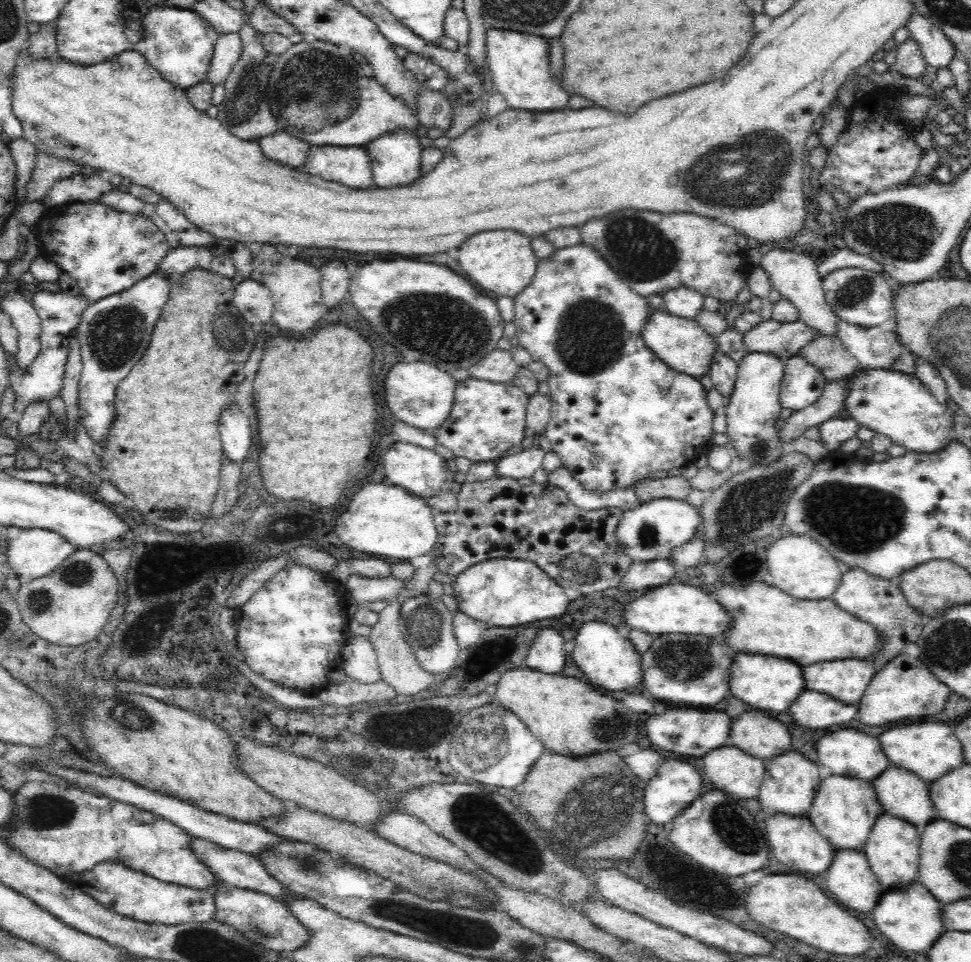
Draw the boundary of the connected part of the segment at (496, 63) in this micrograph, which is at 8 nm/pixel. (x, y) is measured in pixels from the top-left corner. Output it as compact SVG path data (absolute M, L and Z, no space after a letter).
M489 28L486 32L485 53L487 69L496 92L500 92L508 109L552 112L568 102L568 94L554 82L548 66L548 44L542 36Z

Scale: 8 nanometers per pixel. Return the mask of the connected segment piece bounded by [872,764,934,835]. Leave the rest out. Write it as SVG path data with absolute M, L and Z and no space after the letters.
M892 764L872 781L885 813L913 824L918 834L934 820L934 805L928 782L913 772Z

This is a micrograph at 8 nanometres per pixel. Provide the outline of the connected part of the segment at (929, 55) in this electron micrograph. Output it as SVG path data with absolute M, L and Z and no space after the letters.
M913 12L911 18L904 25L912 40L919 49L920 55L927 66L934 69L948 67L954 56L953 44L930 20Z

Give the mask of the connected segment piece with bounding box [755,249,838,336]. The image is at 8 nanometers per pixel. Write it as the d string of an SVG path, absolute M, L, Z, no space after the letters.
M782 249L770 250L757 258L755 263L766 271L772 289L780 292L782 297L789 300L798 309L800 321L804 321L808 327L812 327L818 336L837 336L838 317L826 303L821 276L816 263L810 257L800 252Z

